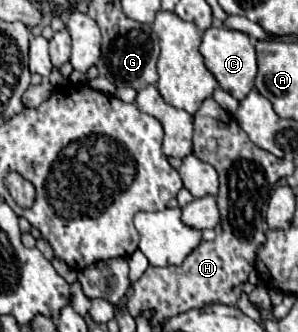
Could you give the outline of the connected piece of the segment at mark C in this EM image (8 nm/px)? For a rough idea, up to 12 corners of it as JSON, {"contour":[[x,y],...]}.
{"contour":[[212,25],[200,53],[220,87],[242,101],[254,87],[246,33]]}

